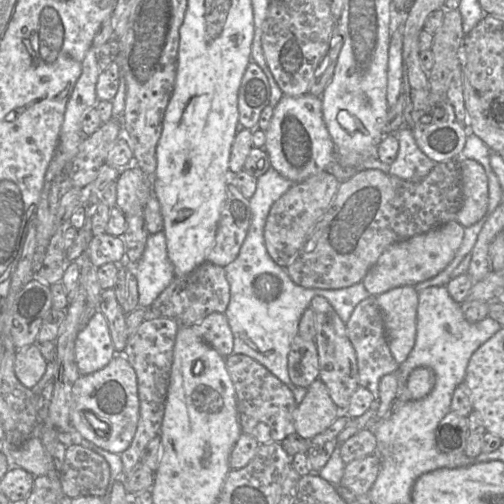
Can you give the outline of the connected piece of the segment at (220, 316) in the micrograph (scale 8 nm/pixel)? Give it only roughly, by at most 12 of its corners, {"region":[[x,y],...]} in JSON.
{"region":[[213,312],[191,326],[221,356],[233,353],[225,313]]}

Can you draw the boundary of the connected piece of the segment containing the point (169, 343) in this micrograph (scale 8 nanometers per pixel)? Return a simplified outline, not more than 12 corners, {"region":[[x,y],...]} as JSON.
{"region":[[145,319],[122,353],[139,419],[120,454],[124,476],[160,433],[180,324]]}

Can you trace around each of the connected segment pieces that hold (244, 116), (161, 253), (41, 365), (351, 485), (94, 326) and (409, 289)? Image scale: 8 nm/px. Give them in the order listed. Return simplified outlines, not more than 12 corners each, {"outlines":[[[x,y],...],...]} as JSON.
{"outlines":[[[250,61],[238,90],[239,124],[258,126],[270,101],[263,70]],[[164,231],[149,234],[135,264],[138,305],[150,308],[175,277]],[[37,343],[18,349],[16,377],[31,389],[46,372]],[[376,454],[347,463],[340,485],[366,497],[377,479]],[[98,311],[77,334],[80,374],[115,355],[107,319]],[[418,292],[378,295],[390,352],[401,364],[416,341]]]}

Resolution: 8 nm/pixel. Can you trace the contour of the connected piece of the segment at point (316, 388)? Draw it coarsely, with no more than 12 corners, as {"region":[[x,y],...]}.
{"region":[[318,378],[294,410],[295,430],[311,440],[340,414]]}

